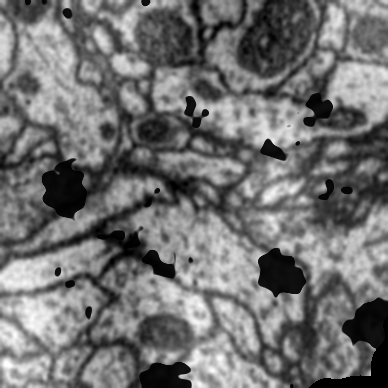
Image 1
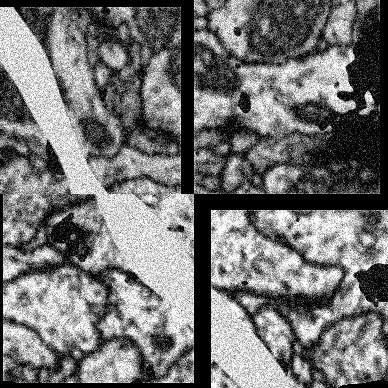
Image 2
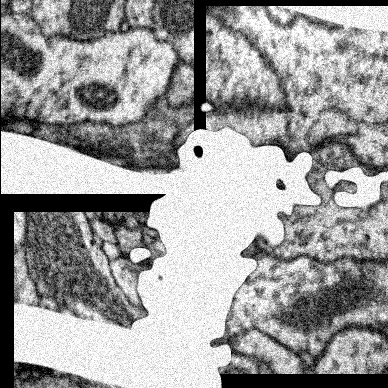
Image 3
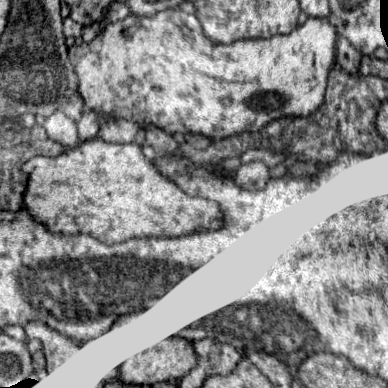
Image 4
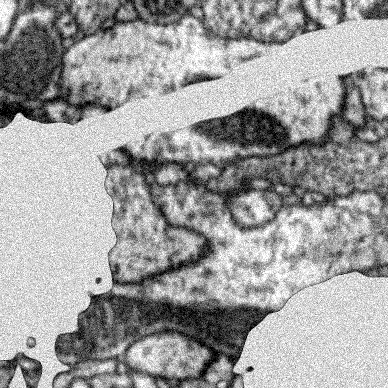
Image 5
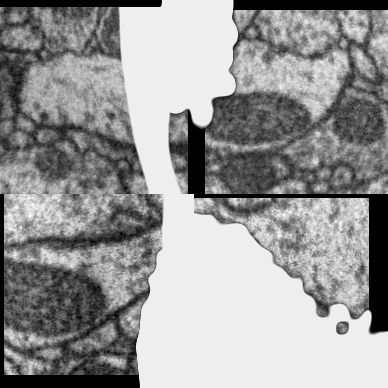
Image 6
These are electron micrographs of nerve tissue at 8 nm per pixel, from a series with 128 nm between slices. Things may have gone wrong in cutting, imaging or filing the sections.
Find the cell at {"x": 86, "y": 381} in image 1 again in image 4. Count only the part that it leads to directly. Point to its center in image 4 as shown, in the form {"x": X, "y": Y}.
{"x": 153, "y": 360}

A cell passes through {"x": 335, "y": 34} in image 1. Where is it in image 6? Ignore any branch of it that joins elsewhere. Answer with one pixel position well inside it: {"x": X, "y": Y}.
{"x": 354, "y": 21}

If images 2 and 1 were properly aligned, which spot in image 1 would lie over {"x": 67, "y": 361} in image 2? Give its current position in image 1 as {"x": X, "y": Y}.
{"x": 76, "y": 360}

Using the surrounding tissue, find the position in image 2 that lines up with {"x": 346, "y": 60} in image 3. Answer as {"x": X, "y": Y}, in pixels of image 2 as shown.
{"x": 373, "y": 227}

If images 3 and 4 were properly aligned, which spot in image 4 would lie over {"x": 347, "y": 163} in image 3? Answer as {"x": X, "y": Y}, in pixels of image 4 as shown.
{"x": 364, "y": 378}

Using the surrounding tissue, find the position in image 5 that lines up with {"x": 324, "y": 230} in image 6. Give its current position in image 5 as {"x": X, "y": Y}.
{"x": 332, "y": 240}

